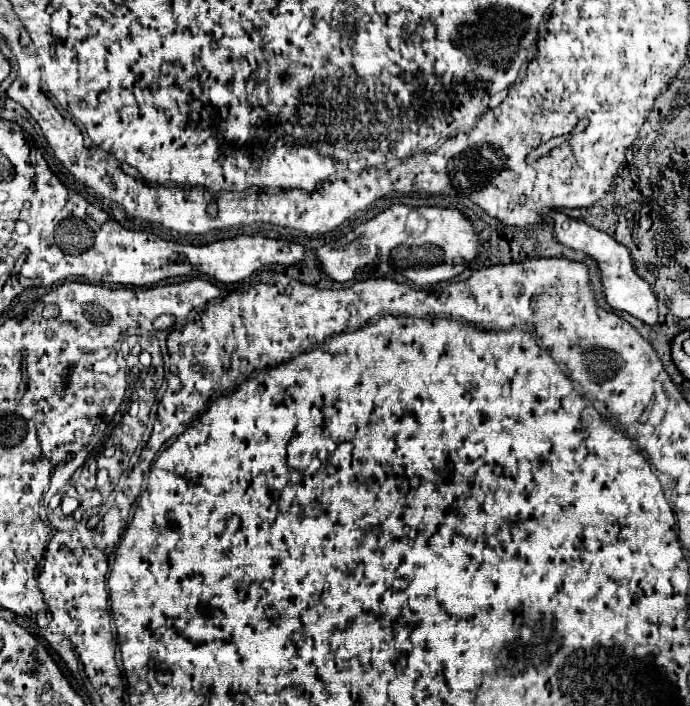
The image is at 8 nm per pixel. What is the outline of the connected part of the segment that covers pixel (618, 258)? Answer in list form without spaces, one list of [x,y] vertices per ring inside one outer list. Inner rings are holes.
[[[550,212],[548,216],[552,216],[552,234],[554,234],[556,242],[560,242],[562,246],[568,246],[572,250],[586,252],[596,262],[596,266],[600,268],[606,304],[610,304],[614,310],[624,310],[624,312],[640,318],[642,322],[654,326],[656,324],[656,316],[658,316],[656,294],[650,290],[650,286],[642,278],[638,278],[628,248],[622,246],[622,244],[618,244],[606,232],[600,232],[600,230],[596,230],[596,228],[580,222],[580,220],[568,218],[566,214]]]

